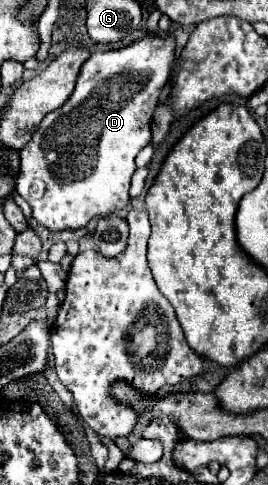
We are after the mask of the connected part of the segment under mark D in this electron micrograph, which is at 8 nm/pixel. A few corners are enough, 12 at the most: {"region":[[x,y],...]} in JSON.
{"region":[[172,36],[94,52],[20,150],[50,232],[120,212]]}

